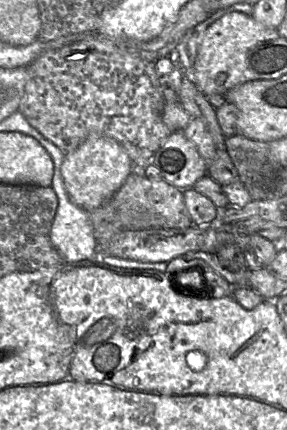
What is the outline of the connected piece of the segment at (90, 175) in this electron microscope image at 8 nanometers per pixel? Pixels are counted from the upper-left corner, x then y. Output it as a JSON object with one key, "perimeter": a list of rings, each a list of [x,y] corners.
{"perimeter":[[[99,136],[85,140],[75,150],[65,154],[61,176],[71,201],[86,212],[91,212],[112,199],[132,170],[132,161],[124,148],[113,138]]]}

